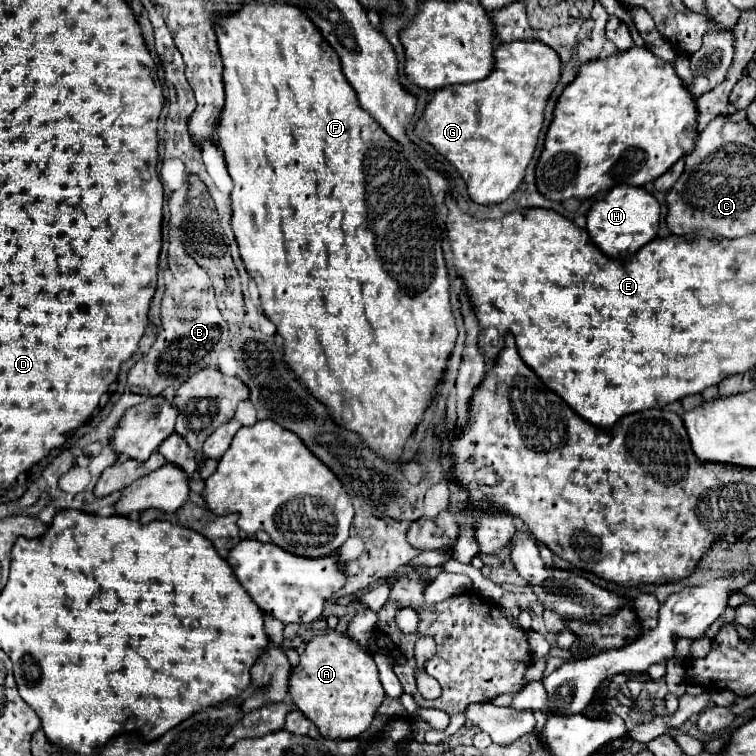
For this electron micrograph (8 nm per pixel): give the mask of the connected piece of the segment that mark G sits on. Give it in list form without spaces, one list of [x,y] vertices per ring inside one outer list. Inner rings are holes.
[[[540,41],[500,43],[494,57],[494,71],[486,79],[434,91],[414,129],[458,169],[472,201],[482,205],[506,201],[522,183],[544,125],[546,103],[562,77],[558,53]]]

